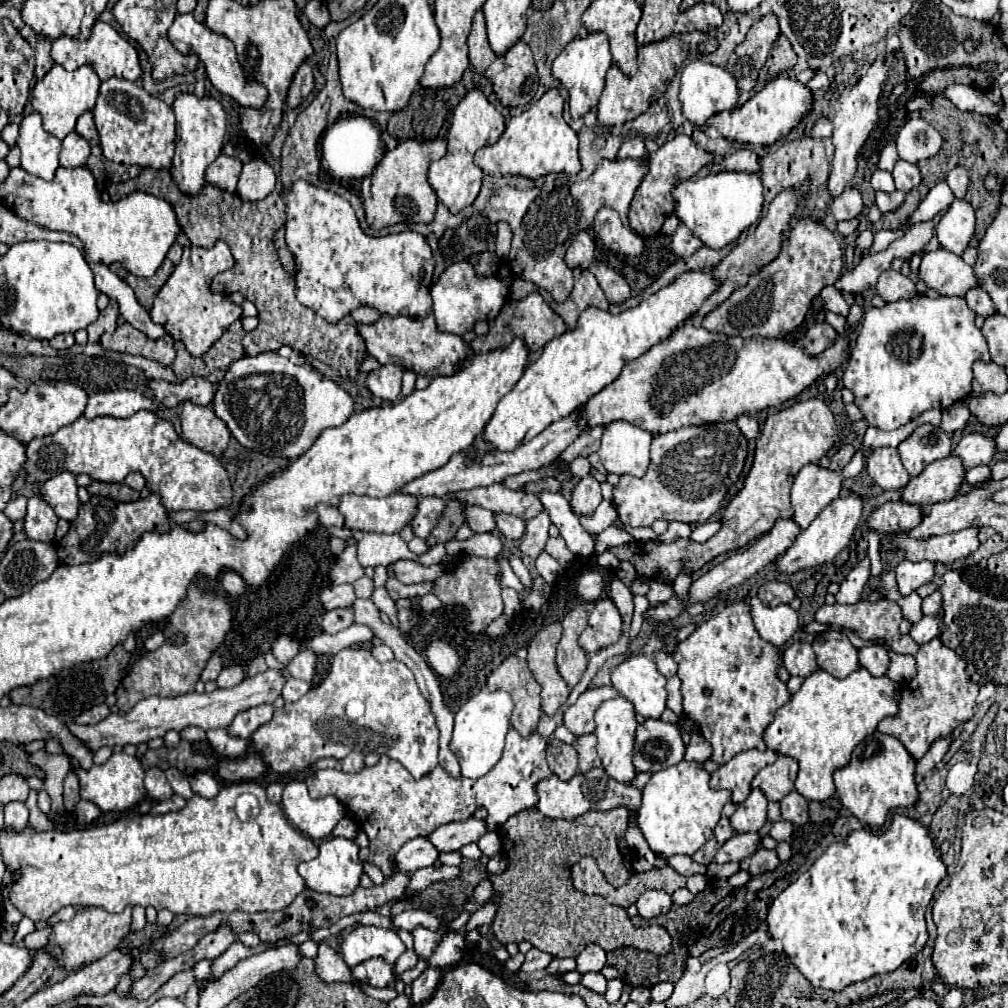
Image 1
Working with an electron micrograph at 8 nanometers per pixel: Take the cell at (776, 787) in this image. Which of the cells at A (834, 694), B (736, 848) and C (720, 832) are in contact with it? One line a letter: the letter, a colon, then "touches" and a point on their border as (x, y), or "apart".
A: touches (797, 766)
B: apart
C: apart

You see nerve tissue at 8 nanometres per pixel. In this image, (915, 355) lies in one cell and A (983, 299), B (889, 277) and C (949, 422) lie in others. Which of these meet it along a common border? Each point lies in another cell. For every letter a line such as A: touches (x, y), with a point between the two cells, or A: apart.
A: touches (969, 306)
B: touches (902, 299)
C: touches (954, 402)

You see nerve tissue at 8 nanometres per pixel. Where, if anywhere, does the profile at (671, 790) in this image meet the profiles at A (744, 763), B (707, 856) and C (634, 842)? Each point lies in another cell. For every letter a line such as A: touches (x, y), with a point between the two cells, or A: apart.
A: touches (719, 788)
B: touches (703, 844)
C: touches (645, 839)

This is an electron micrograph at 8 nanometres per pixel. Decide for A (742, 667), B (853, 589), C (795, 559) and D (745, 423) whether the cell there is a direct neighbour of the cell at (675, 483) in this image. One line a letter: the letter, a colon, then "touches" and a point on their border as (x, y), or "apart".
A: apart
B: apart
C: apart
D: touches (741, 430)

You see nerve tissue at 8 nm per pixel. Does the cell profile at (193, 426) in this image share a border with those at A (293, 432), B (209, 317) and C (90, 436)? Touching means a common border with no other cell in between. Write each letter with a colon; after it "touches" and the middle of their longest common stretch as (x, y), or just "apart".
A: touches (221, 419)
B: apart
C: touches (198, 447)

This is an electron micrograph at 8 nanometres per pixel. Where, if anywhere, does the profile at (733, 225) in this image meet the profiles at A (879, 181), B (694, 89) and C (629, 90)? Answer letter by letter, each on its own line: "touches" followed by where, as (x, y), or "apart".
A: apart
B: apart
C: apart

